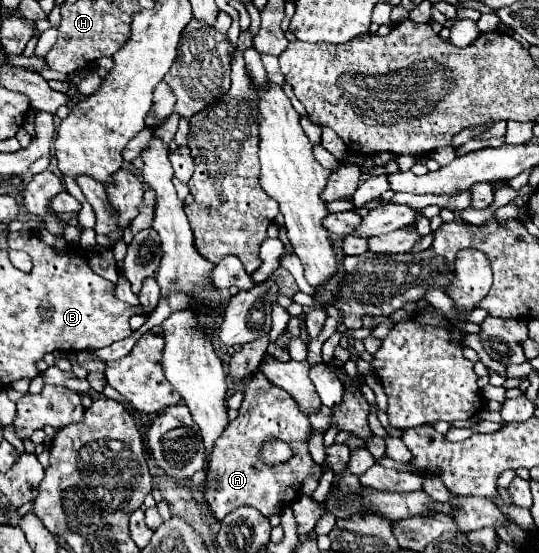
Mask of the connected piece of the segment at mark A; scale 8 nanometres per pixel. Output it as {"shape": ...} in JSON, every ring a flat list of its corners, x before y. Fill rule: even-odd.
{"shape":[[257,371,245,385,245,399,239,407,237,419,225,427,207,463,203,497,213,517,221,523,221,519,225,519,225,515,237,507,255,507,261,515,273,517,289,507,299,497,303,479,309,475,321,475,323,471,309,455,305,441,309,429,311,425,307,423,307,417,297,417,297,403,293,397,281,387,263,379,263,373],[265,439,281,439,283,443,291,443,295,457,279,463,277,467,267,465,261,459,261,443,265,443]]}

